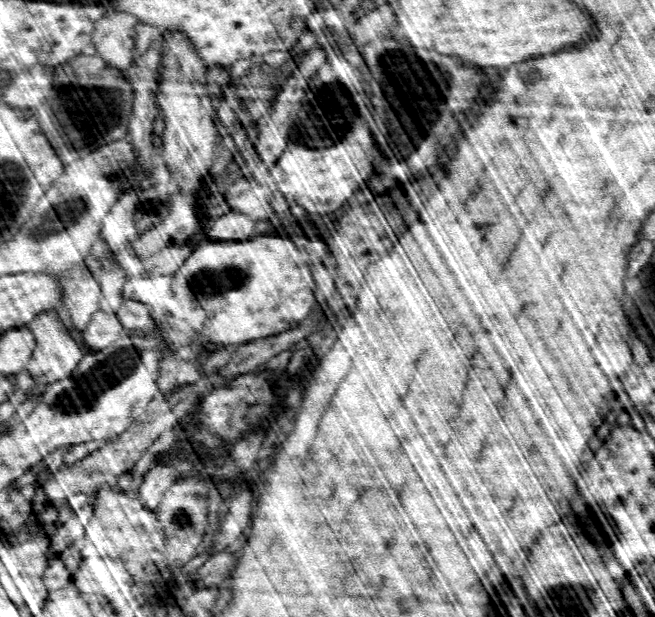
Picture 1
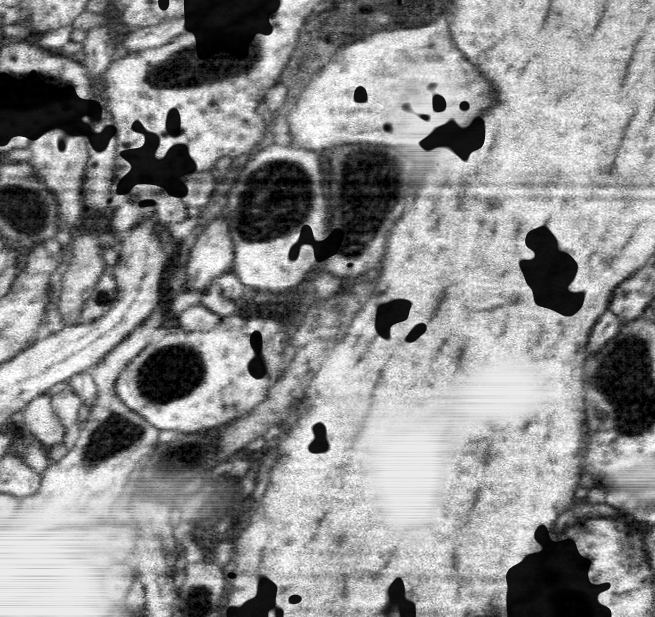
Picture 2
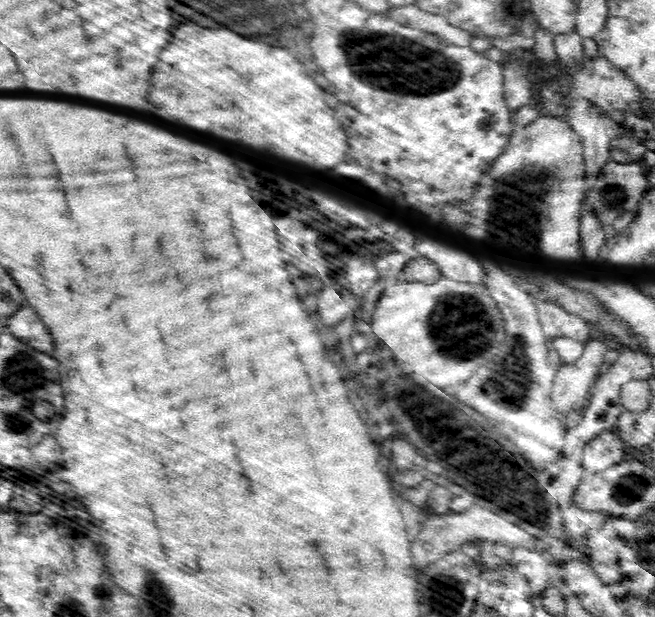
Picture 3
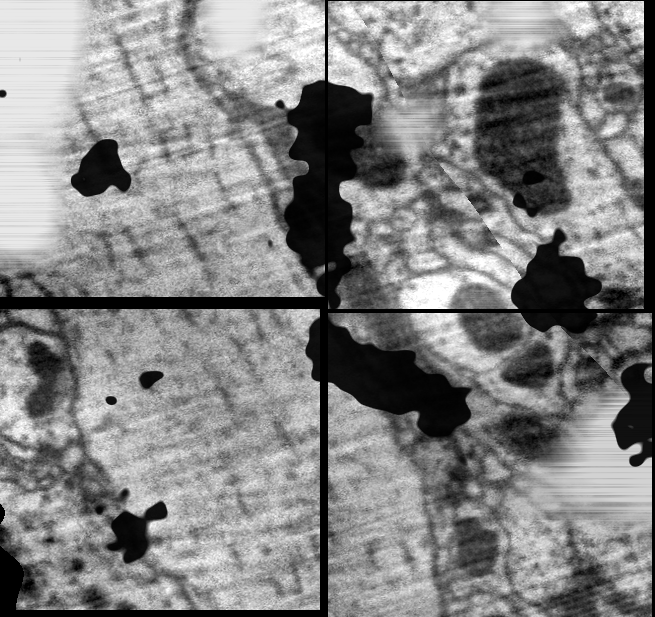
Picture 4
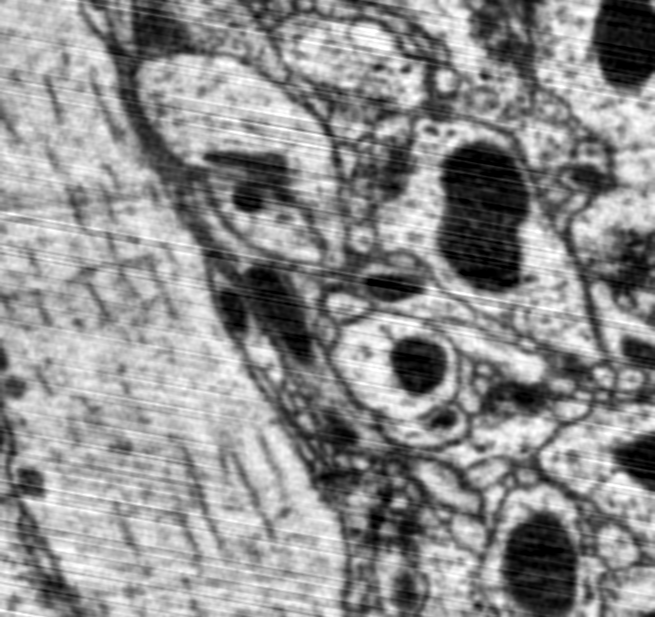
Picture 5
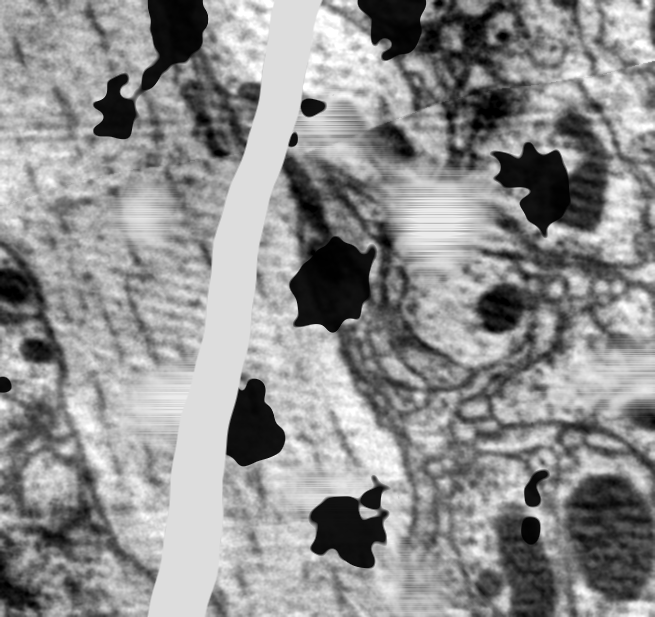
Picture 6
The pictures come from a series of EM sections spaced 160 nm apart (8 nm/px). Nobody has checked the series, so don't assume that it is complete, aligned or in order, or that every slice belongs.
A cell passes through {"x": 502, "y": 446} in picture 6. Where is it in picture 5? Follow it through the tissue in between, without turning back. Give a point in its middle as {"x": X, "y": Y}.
{"x": 483, "y": 475}

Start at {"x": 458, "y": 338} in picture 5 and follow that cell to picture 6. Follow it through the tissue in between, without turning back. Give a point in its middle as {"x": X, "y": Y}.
{"x": 632, "y": 313}

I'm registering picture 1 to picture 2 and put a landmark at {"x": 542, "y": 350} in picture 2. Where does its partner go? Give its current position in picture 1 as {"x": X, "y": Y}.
{"x": 585, "y": 272}

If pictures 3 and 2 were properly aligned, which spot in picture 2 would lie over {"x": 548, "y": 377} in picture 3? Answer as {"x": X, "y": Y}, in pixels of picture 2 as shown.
{"x": 79, "y": 429}

